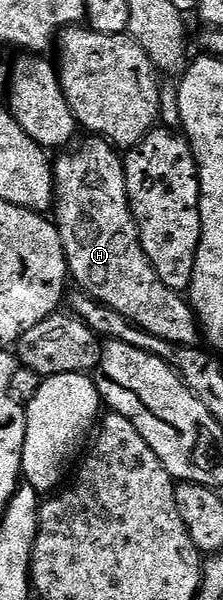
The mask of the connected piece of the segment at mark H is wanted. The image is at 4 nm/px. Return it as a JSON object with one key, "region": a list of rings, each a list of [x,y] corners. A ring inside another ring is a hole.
{"region":[[[88,137],[81,147],[75,147],[65,150],[61,154],[65,155],[54,163],[54,222],[62,237],[71,282],[76,282],[83,294],[114,309],[114,313],[122,313],[122,317],[146,333],[162,337],[162,341],[174,343],[177,347],[197,346],[202,332],[191,302],[181,292],[170,290],[160,281],[140,244],[140,229],[132,216],[126,193],[121,152],[108,140],[99,137]]]}

